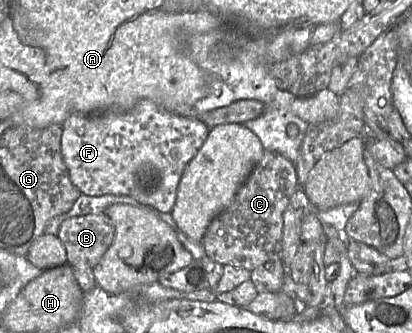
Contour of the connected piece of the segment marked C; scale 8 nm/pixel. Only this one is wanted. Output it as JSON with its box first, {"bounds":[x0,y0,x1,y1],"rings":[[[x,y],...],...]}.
{"bounds":[202,151,299,272],"rings":[[[266,151],[238,189],[232,203],[209,224],[202,244],[206,255],[220,263],[251,272],[271,257],[281,258],[283,214],[299,188],[295,165],[284,156]]]}

